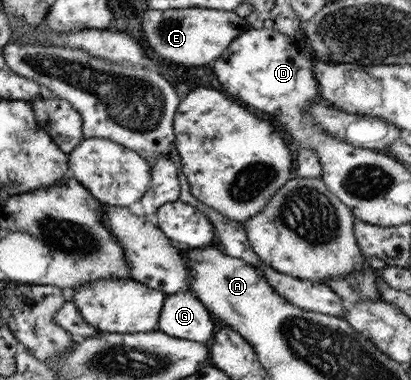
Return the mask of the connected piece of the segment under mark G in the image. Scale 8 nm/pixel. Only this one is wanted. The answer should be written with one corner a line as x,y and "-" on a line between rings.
188,291
167,294
157,329
167,336
208,344
218,328
211,313

